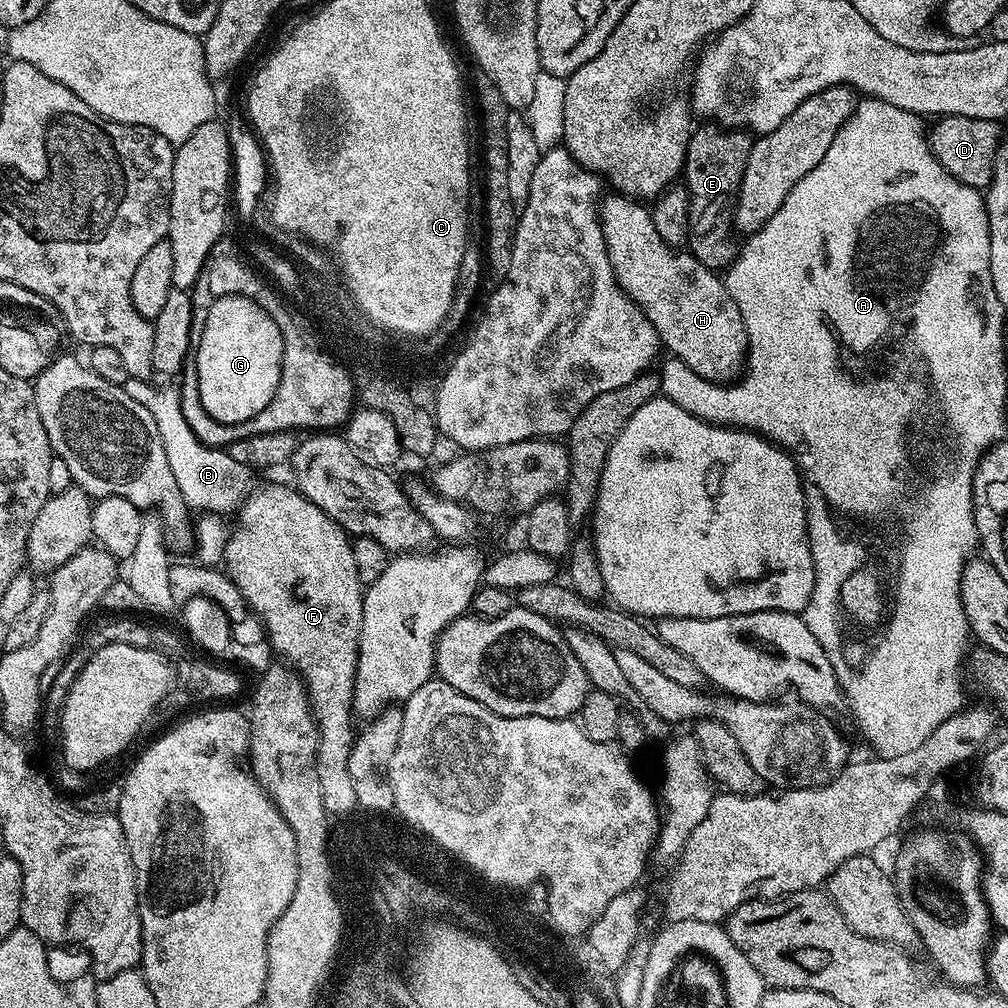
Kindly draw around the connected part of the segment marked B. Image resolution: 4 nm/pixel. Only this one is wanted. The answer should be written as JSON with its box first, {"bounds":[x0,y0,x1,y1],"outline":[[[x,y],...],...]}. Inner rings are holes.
{"bounds":[124,379,254,514],"outline":[[[129,379],[124,389],[134,402],[142,402],[146,410],[150,410],[154,423],[158,426],[158,434],[162,434],[162,446],[166,446],[166,458],[170,462],[170,470],[174,470],[174,482],[178,482],[178,490],[182,490],[182,498],[189,509],[202,514],[232,514],[243,504],[254,487],[253,469],[230,458],[224,448],[212,448],[203,444],[190,430],[190,422],[186,422],[186,414],[182,414],[180,394],[175,387],[155,388],[152,380]]]}

